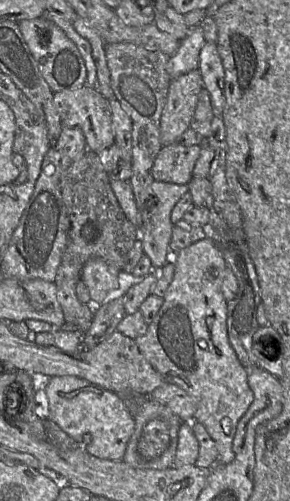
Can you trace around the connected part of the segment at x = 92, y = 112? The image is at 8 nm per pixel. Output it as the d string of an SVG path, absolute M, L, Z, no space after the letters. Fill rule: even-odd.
M85 85L54 93L53 103L63 126L82 130L89 150L98 153L115 144L109 101L95 87Z

